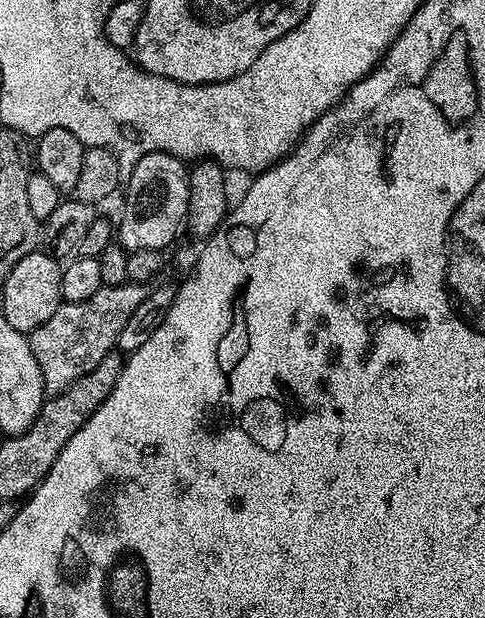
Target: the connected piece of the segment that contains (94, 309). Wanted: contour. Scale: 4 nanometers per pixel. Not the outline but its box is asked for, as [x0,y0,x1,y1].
[29,281,146,392]

